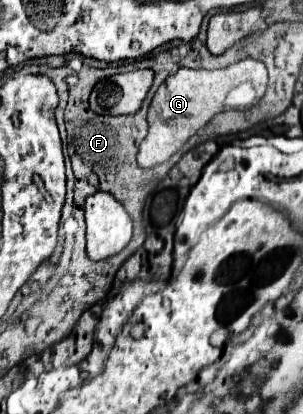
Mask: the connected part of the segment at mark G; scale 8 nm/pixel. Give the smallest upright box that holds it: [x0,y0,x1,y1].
[137,59,267,169]

